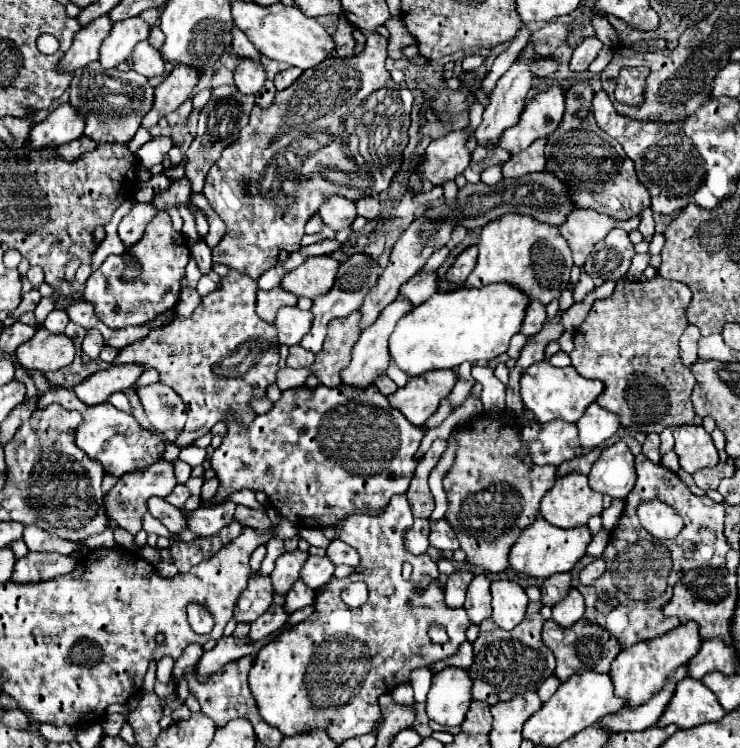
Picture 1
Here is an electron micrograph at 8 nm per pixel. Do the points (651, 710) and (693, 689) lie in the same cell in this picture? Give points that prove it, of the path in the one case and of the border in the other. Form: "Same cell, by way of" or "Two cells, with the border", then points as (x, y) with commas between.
Two cells, with the border (655, 725), (659, 716), (663, 715), (669, 700), (673, 697), (676, 685), (683, 678), (687, 677)

